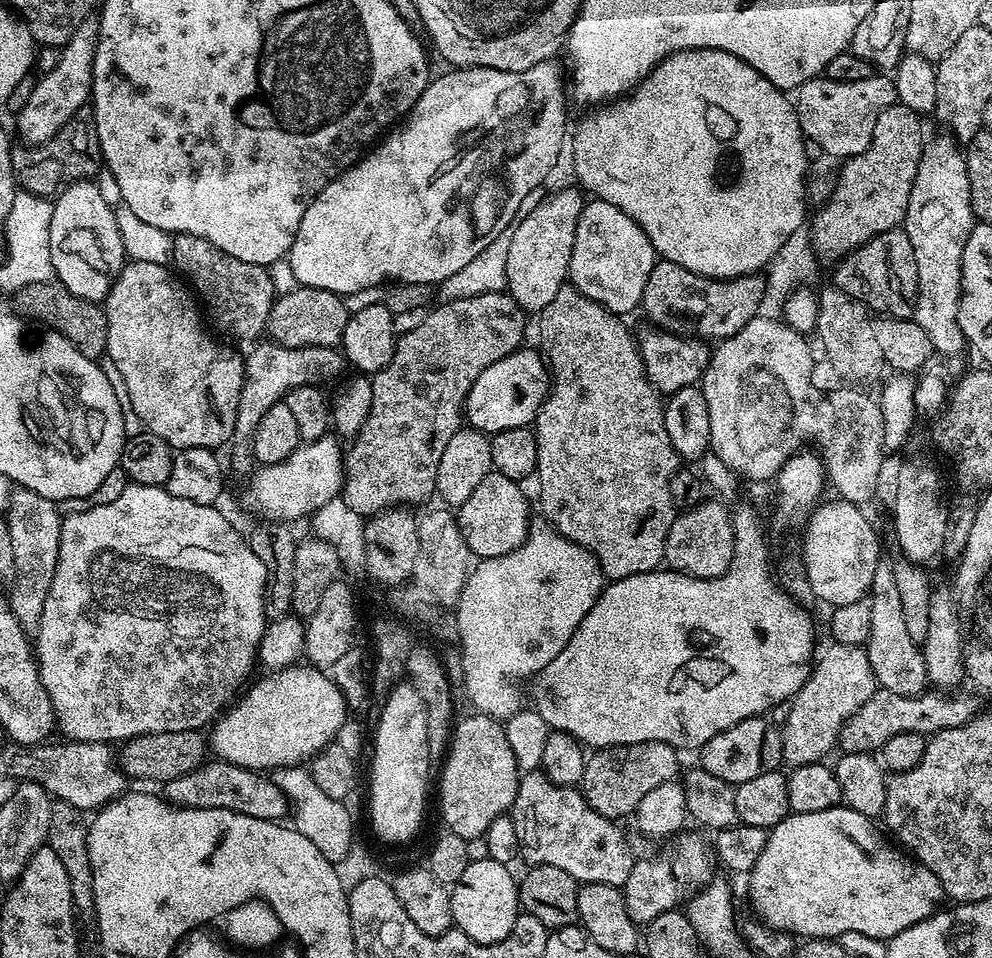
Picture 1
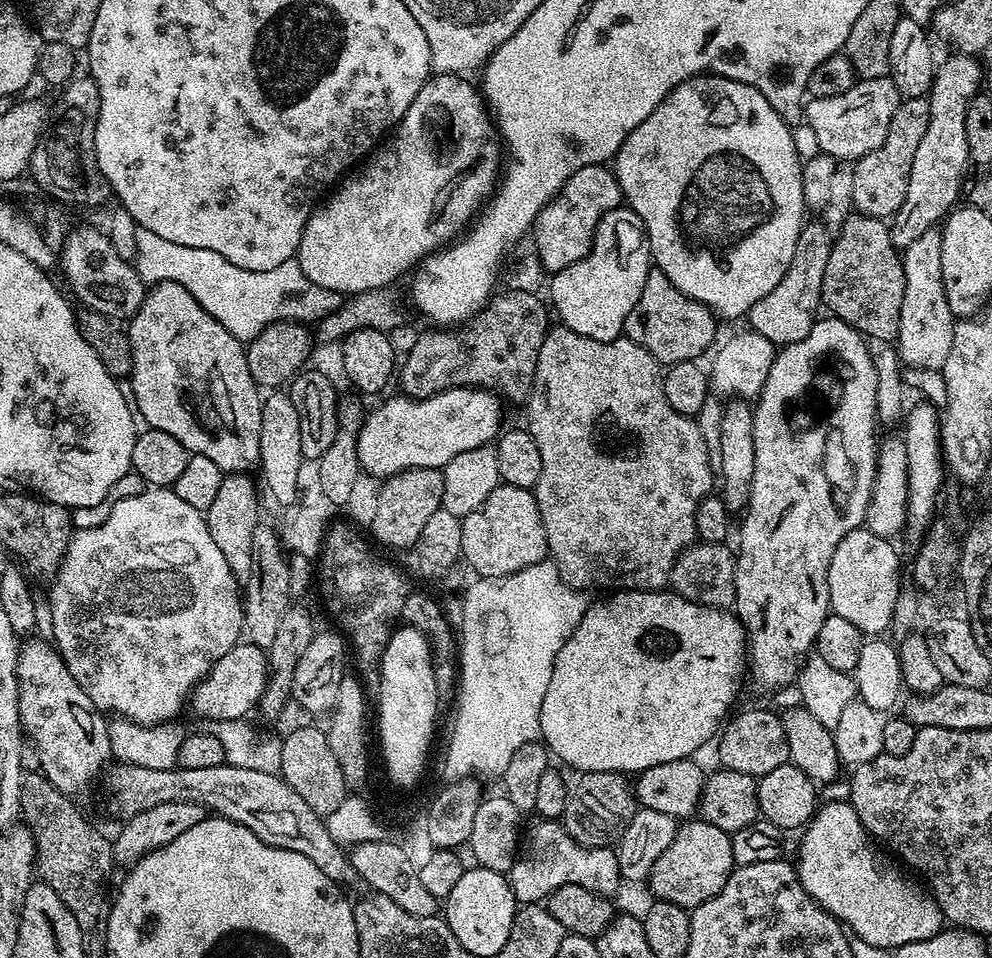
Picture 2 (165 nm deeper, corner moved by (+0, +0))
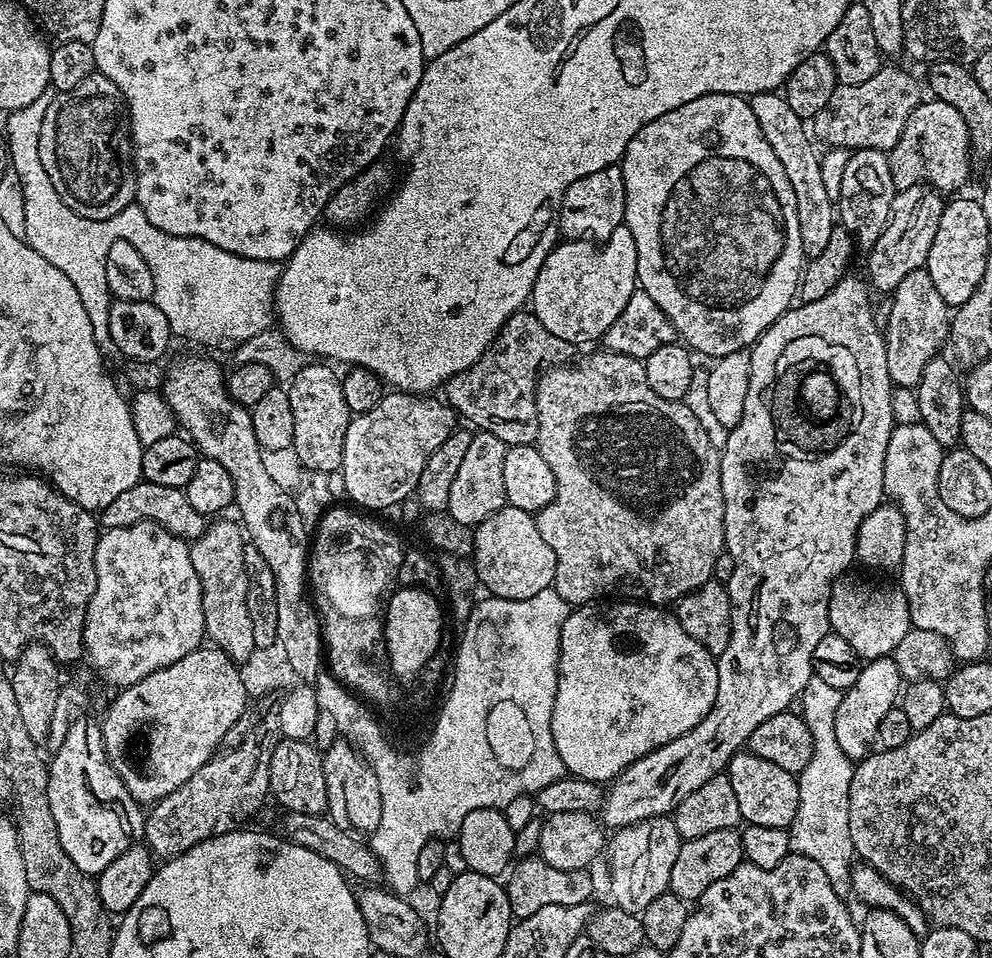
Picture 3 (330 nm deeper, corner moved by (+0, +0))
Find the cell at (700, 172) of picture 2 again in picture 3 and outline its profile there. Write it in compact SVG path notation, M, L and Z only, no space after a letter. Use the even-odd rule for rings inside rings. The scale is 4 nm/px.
M706 94L702 98L694 98L694 102L678 106L678 110L670 110L670 114L662 114L662 118L646 122L646 126L642 126L642 130L638 130L634 138L630 138L630 146L626 146L624 158L618 167L626 190L623 227L628 228L630 234L634 234L634 246L638 246L636 283L639 291L654 298L654 302L666 314L666 318L670 318L677 337L693 353L701 352L704 356L719 358L751 349L761 334L783 312L793 307L800 287L800 273L806 263L802 250L802 234L798 234L798 210L790 178L786 178L782 162L778 162L774 150L770 150L770 142L766 142L762 126L758 126L758 118L754 118L751 103L745 97L734 94Z

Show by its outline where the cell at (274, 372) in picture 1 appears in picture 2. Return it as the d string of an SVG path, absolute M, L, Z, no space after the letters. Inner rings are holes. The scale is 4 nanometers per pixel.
M233 472L225 475L222 486L218 486L218 495L208 507L206 519L210 538L222 550L226 566L235 574L237 581L247 582L252 576L252 559L254 558L254 530L262 522L260 516L260 496L256 493L256 484L251 475Z

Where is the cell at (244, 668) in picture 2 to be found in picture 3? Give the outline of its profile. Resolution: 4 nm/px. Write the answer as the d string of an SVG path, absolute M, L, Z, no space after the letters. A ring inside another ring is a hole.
M201 646L186 654L186 658L178 658L178 662L154 670L146 678L115 693L117 696L102 719L100 729L108 761L137 804L151 806L166 798L166 794L178 790L194 770L217 755L226 730L245 715L244 707L250 703L239 672L237 661L231 660L221 648Z

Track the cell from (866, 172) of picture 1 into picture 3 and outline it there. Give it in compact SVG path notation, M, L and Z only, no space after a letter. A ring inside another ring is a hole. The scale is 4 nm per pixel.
M935 98L925 99L910 114L906 122L906 130L902 130L902 138L888 153L890 162L890 178L894 178L897 192L910 190L910 186L925 183L941 194L952 194L968 180L974 169L974 161L970 155L970 134L966 130L966 122L962 122L962 114L950 106L950 102L942 102Z

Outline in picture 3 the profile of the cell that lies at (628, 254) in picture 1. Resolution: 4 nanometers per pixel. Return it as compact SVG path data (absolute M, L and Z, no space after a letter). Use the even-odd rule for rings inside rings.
M621 227L610 234L610 238L599 246L583 240L565 239L546 254L546 262L542 262L542 270L538 270L538 278L534 278L534 286L530 297L532 315L554 334L554 338L562 338L566 342L583 346L591 340L599 341L610 330L614 318L622 314L626 302L630 302L630 294L638 291L636 271L638 270L638 246L634 246L634 234Z

